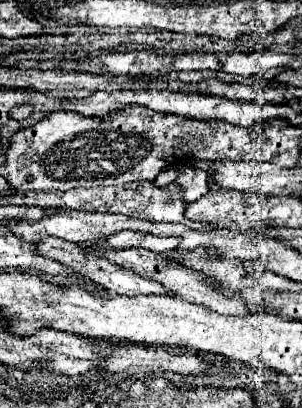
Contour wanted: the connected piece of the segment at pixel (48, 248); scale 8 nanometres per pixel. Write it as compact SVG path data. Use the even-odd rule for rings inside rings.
M50 237L42 243L38 243L38 253L72 267L76 273L80 273L86 279L102 285L104 289L108 289L114 295L132 295L132 297L134 295L168 295L168 297L174 297L174 293L168 293L166 289L162 289L162 285L158 285L150 279L138 277L138 273L130 273L130 269L118 269L118 265L108 265L106 257L94 257L94 253L86 253L80 243L70 243L70 241L64 241L64 239Z

